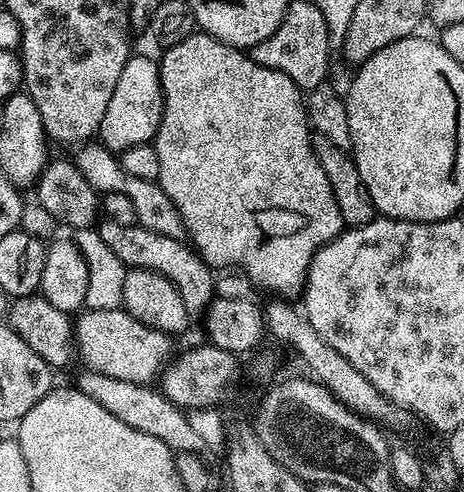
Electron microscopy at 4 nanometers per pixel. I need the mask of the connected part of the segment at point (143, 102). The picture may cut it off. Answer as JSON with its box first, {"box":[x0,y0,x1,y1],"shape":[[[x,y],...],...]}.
{"box":[97,54,162,153],"shape":[[[131,54],[130,60],[116,81],[116,90],[112,92],[112,101],[104,109],[104,121],[100,121],[97,138],[109,151],[121,153],[132,149],[132,145],[144,145],[158,134],[162,120],[162,73],[157,58]]]}

